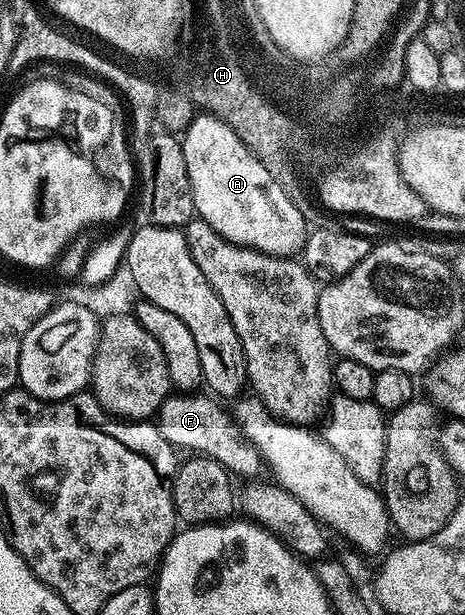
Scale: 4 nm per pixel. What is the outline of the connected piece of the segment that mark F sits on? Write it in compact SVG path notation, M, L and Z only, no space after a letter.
M179 391L168 396L157 414L157 424L161 435L165 435L167 442L175 446L176 450L191 449L187 451L195 455L212 457L236 478L258 478L255 476L261 471L264 472L265 462L263 456L257 451L257 447L243 434L243 428L234 416L228 410L226 413L219 406L222 404L214 396L198 397L199 395L195 391Z

